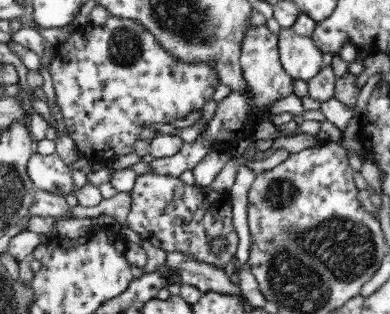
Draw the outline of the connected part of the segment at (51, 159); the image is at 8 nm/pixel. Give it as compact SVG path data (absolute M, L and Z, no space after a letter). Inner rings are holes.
M34 152L27 160L25 169L33 184L41 190L67 196L73 188L72 169L67 167L57 153L43 155Z

